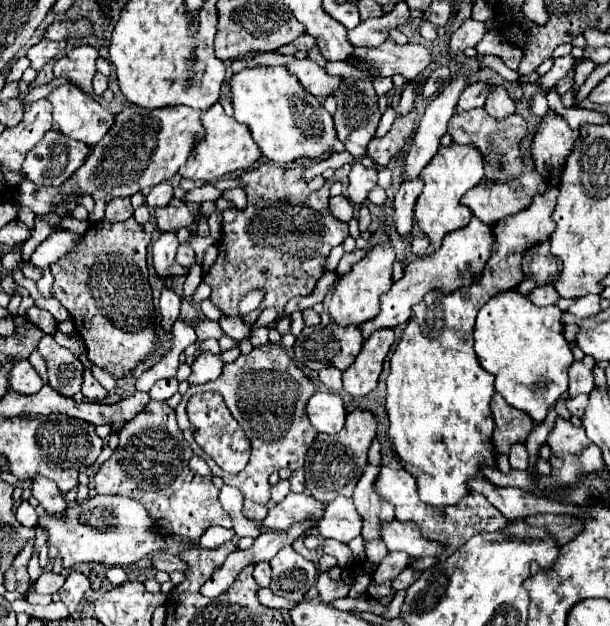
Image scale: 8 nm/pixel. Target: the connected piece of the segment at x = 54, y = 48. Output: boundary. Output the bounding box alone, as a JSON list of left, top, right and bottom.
[27,40,67,70]

